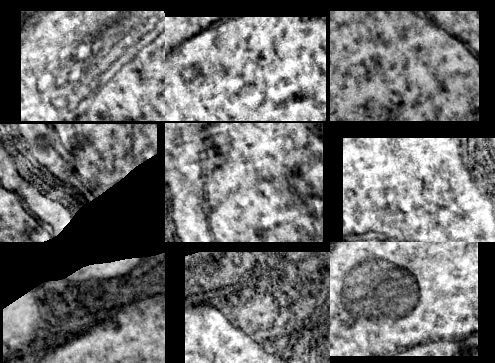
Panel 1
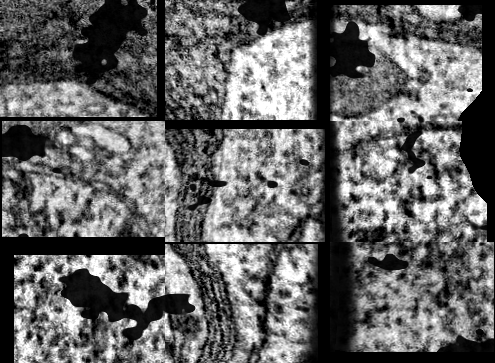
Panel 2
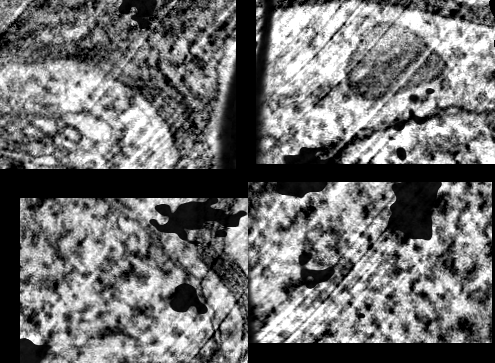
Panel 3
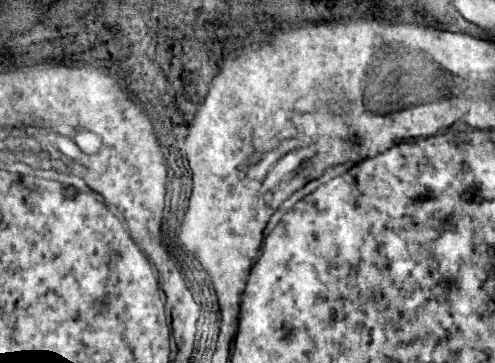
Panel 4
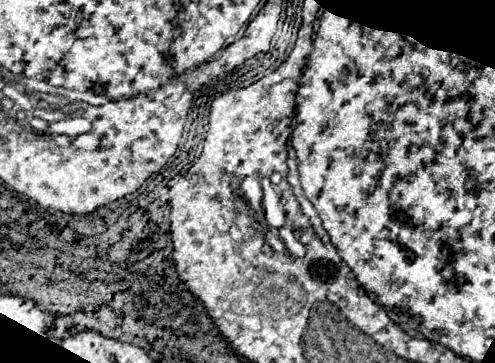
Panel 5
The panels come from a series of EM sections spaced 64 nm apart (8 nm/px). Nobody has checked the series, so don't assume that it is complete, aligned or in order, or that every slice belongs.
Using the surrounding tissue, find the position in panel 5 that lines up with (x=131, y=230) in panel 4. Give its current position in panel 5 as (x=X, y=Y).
(x=169, y=84)

